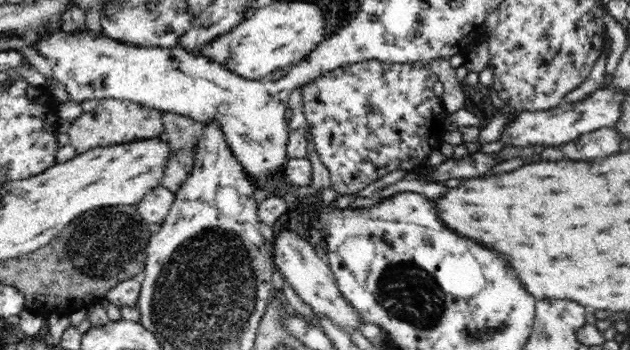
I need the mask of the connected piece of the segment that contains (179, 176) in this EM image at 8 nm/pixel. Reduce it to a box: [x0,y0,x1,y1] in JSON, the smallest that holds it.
[159,110,197,193]

